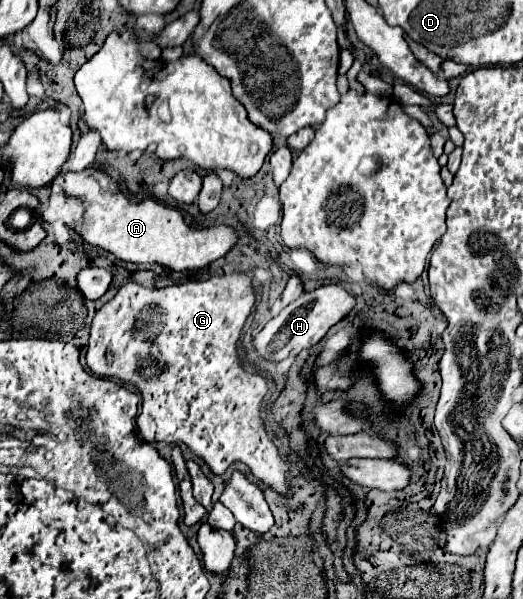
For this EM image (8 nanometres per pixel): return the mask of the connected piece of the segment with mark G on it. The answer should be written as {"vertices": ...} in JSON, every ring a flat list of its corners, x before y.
{"vertices":[[229,273,207,281,189,281,163,289,145,289,143,285,127,283,95,313,85,359,95,375,113,381,119,379,139,391,143,413,137,417,137,427,147,443,185,443,211,467,213,473,225,473,233,461,243,461,257,479,285,495,285,475,289,467,281,459,275,443,267,437,263,419,259,417,259,405,269,391,269,383,261,375,243,371,235,353,235,343,253,303,255,293,251,279,245,273]]}

